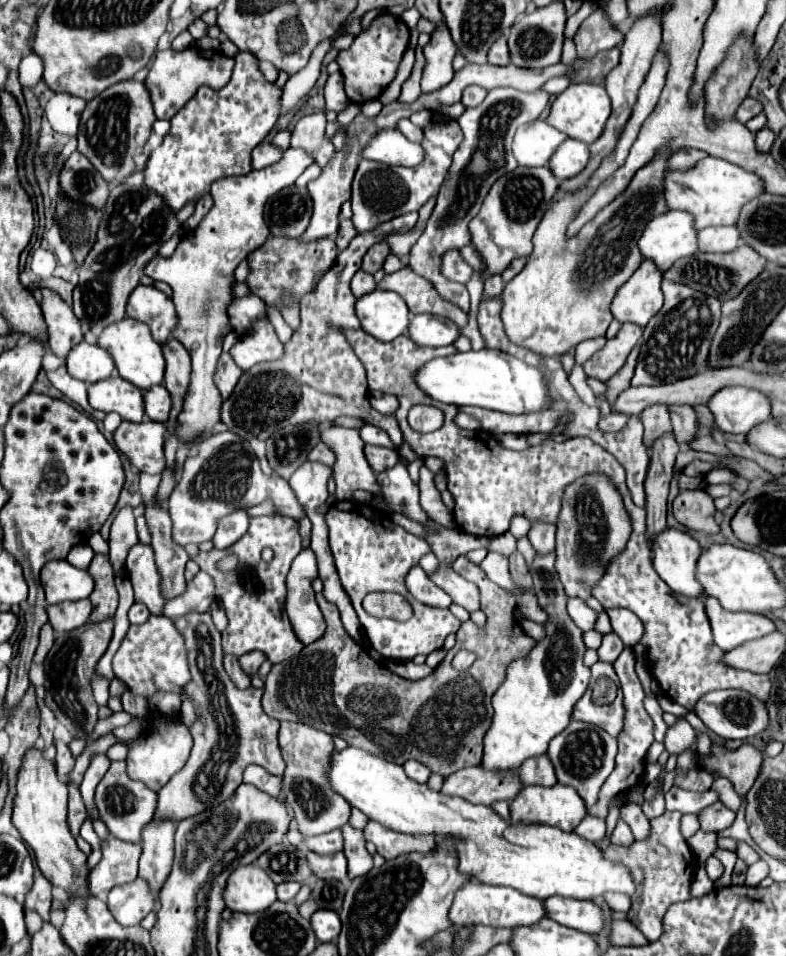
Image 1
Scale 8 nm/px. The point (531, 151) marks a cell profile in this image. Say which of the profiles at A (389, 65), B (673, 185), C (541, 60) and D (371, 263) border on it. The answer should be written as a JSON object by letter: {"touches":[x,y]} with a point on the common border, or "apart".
{"A":"apart","B":"apart","C":"apart","D":"apart"}

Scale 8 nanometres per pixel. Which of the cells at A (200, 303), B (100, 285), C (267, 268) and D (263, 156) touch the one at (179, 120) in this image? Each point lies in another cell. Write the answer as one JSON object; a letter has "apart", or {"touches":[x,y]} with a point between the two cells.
{"A":{"touches":[227,176]},"B":{"touches":[161,195]},"C":"apart","D":{"touches":[251,152]}}

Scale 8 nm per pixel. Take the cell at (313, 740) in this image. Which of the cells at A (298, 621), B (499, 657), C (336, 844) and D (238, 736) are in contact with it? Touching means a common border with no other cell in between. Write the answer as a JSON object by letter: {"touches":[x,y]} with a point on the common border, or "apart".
{"A":"apart","B":{"touches":[309,725]},"C":{"touches":[322,834]},"D":{"touches":[280,749]}}

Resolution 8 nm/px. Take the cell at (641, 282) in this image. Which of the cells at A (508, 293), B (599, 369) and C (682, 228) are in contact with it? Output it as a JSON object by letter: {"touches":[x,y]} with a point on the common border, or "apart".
{"A":{"touches":[627,280]},"B":{"touches":[634,324]},"C":{"touches":[654,265]}}

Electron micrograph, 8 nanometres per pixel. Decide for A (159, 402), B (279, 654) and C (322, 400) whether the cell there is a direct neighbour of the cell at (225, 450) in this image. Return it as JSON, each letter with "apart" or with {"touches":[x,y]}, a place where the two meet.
{"A":"apart","B":{"touches":[287,516]},"C":{"touches":[235,434]}}

